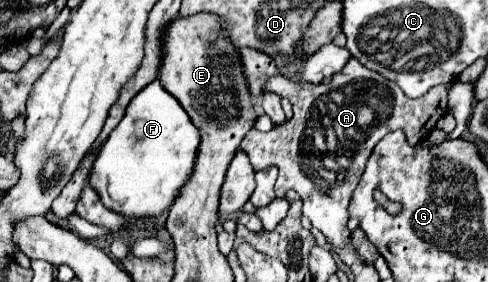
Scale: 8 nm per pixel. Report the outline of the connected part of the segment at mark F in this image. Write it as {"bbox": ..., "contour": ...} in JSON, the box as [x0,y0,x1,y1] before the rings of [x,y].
{"bbox":[90,80,200,218],"contour":[[[154,80],[152,84],[148,84],[148,88],[142,88],[142,92],[132,98],[124,118],[110,132],[108,140],[100,148],[98,158],[92,166],[90,186],[98,192],[104,206],[122,216],[158,218],[172,206],[180,188],[188,182],[188,176],[192,174],[192,168],[196,164],[196,152],[200,144],[198,140],[200,134],[196,126],[190,122],[190,116],[184,112],[180,102],[174,96],[170,96],[170,92],[164,92],[164,86],[158,80]]]}

